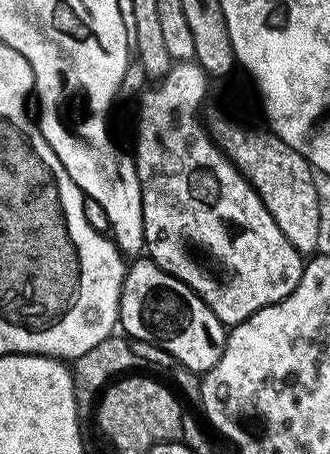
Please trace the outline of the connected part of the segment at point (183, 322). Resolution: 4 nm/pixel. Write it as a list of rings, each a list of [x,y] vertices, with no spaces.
[[[139,258],[132,264],[135,265],[132,268],[130,265],[126,269],[123,277],[123,292],[119,295],[118,323],[124,328],[122,331],[131,340],[144,340],[161,346],[166,352],[173,354],[176,364],[184,364],[196,374],[205,374],[213,366],[217,366],[223,348],[227,345],[228,334],[228,329],[219,321],[217,314],[213,314],[207,303],[192,288],[185,286],[185,282],[161,270],[150,258]]]

